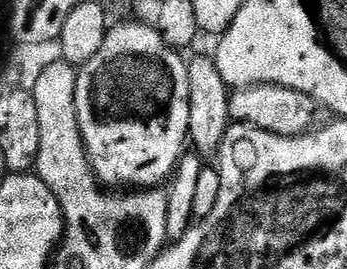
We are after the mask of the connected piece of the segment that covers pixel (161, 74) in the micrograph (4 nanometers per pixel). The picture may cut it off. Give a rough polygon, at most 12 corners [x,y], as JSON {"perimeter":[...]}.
{"perimeter":[[114,23],[80,65],[105,186],[164,185],[189,140],[186,57]]}

